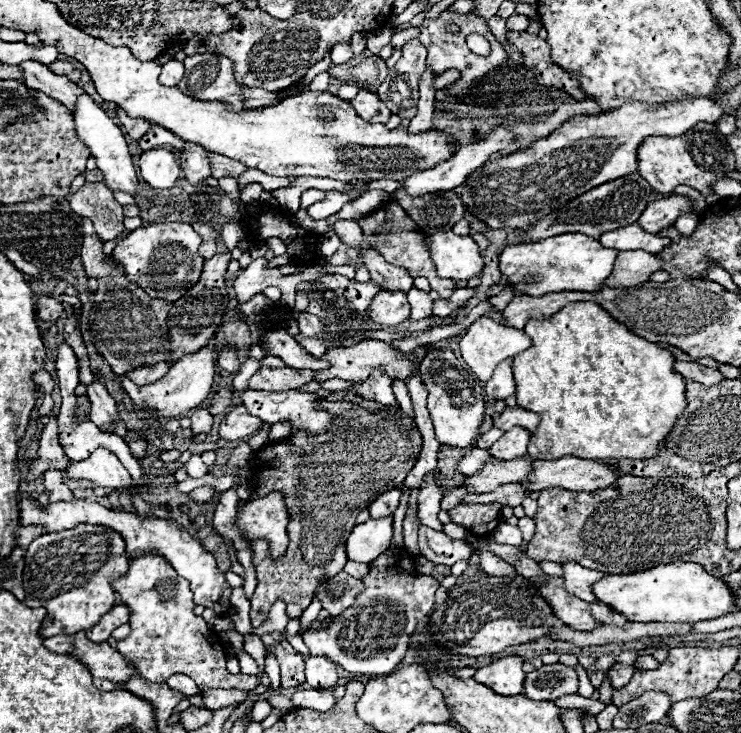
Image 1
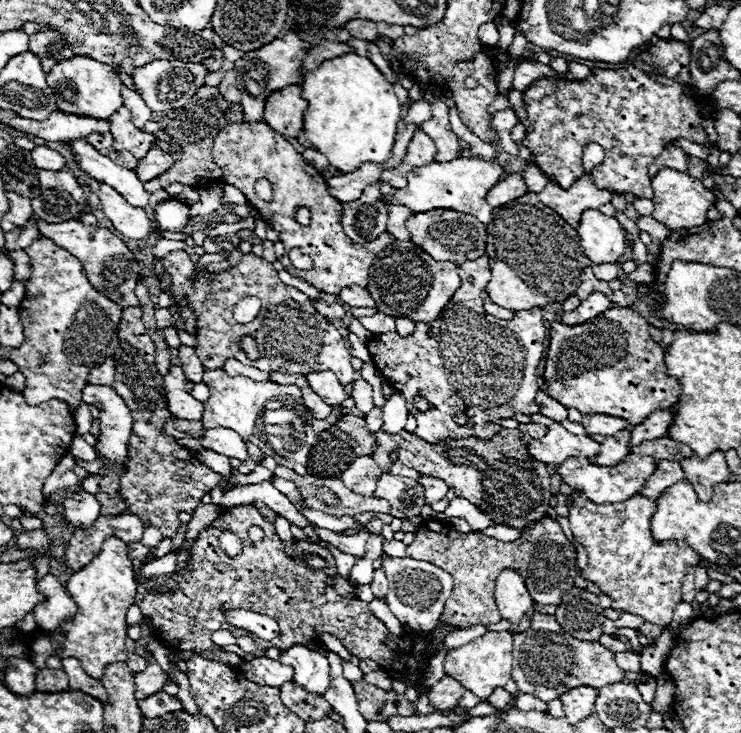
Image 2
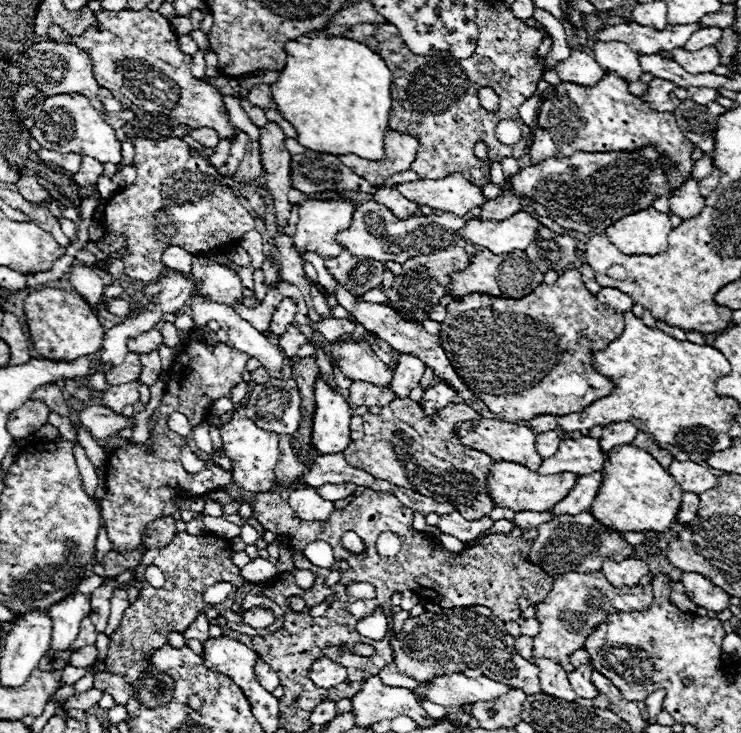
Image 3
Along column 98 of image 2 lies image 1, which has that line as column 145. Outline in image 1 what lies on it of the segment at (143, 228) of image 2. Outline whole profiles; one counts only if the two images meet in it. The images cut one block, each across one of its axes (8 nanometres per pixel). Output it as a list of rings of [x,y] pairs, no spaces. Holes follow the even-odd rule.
[[[88,94],[80,96],[78,102],[76,102],[76,112],[74,112],[74,122],[76,122],[76,132],[78,132],[78,138],[90,148],[90,154],[96,158],[96,166],[98,170],[102,170],[104,174],[104,184],[116,192],[128,192],[132,196],[140,196],[140,198],[148,198],[148,200],[158,200],[158,194],[154,190],[144,190],[138,176],[136,176],[136,170],[134,170],[134,164],[132,164],[132,156],[128,152],[128,144],[124,140],[124,134],[122,130],[106,116],[106,112],[92,102],[92,98]]]

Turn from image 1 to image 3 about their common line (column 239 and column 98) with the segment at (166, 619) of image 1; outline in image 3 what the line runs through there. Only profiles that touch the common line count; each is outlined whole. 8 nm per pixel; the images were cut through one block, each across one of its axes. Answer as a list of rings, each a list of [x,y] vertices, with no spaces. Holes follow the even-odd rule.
[[[114,672],[94,674],[94,688],[104,690],[114,698],[116,704],[122,704],[122,706],[126,706],[128,700],[134,696],[134,688],[124,680],[122,674],[114,674]]]

